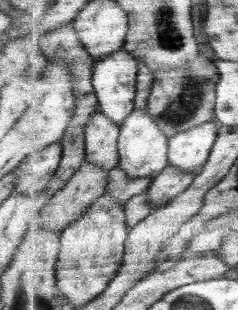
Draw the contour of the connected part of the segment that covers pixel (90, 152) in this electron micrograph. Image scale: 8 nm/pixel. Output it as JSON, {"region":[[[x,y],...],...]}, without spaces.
{"region":[[[99,107],[87,128],[87,158],[108,171],[119,166],[119,138],[121,125],[113,122]]]}

